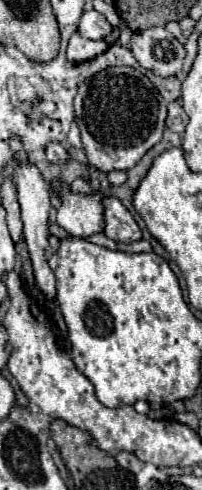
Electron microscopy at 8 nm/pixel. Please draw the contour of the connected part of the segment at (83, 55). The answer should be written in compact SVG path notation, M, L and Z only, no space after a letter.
M74 32L70 36L68 48L66 48L66 58L68 58L68 62L86 62L86 60L102 54L106 48L108 48L108 44L104 40L86 40L78 32Z

